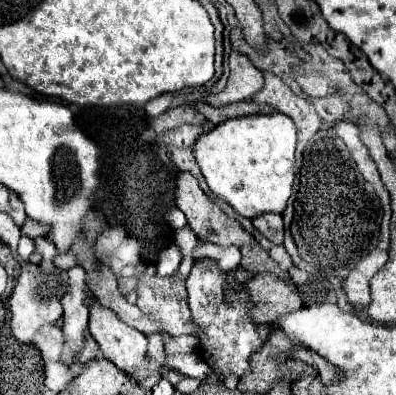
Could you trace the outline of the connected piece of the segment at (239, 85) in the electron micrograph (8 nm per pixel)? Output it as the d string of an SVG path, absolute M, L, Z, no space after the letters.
M231 49L229 55L229 81L227 87L221 93L209 95L205 101L213 107L223 107L235 101L245 101L251 95L255 95L261 87L263 87L263 75L257 67L253 67L253 63L237 49Z

